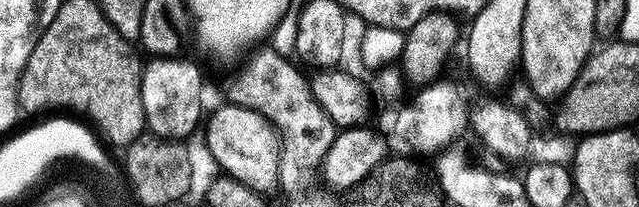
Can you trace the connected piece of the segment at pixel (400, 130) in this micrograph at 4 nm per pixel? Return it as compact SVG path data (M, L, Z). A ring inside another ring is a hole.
M440 78L434 83L422 86L420 91L395 117L393 135L391 133L392 150L399 155L411 155L413 151L421 153L439 153L448 148L471 121L471 106L462 87Z

